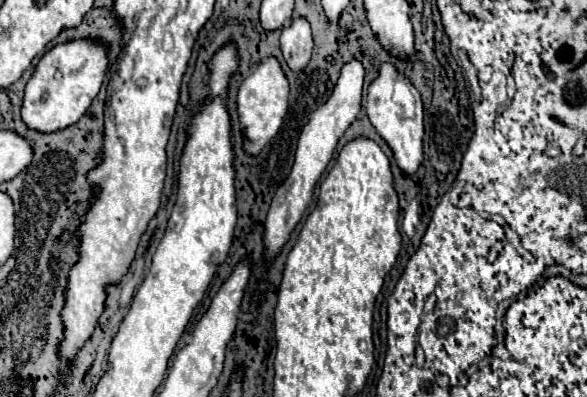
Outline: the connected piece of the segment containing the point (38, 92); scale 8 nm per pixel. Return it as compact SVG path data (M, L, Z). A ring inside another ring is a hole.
M81 39L81 41L73 41L73 43L67 43L67 45L53 47L47 55L43 55L43 59L39 61L33 77L25 85L25 97L23 97L23 109L21 109L23 123L29 129L45 131L45 133L61 131L61 127L71 127L73 123L77 123L77 119L81 119L81 115L85 115L91 101L99 93L99 87L101 87L103 75L105 75L105 67L107 67L107 53L95 41Z

